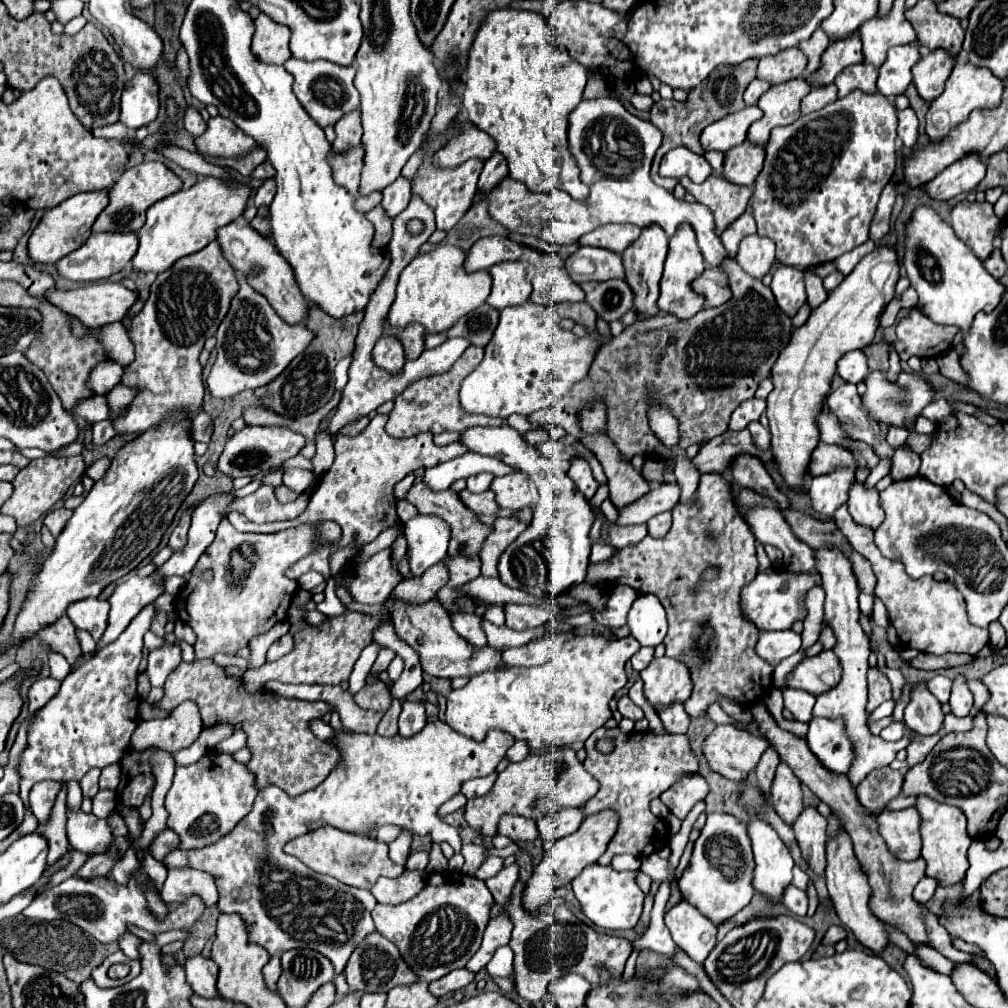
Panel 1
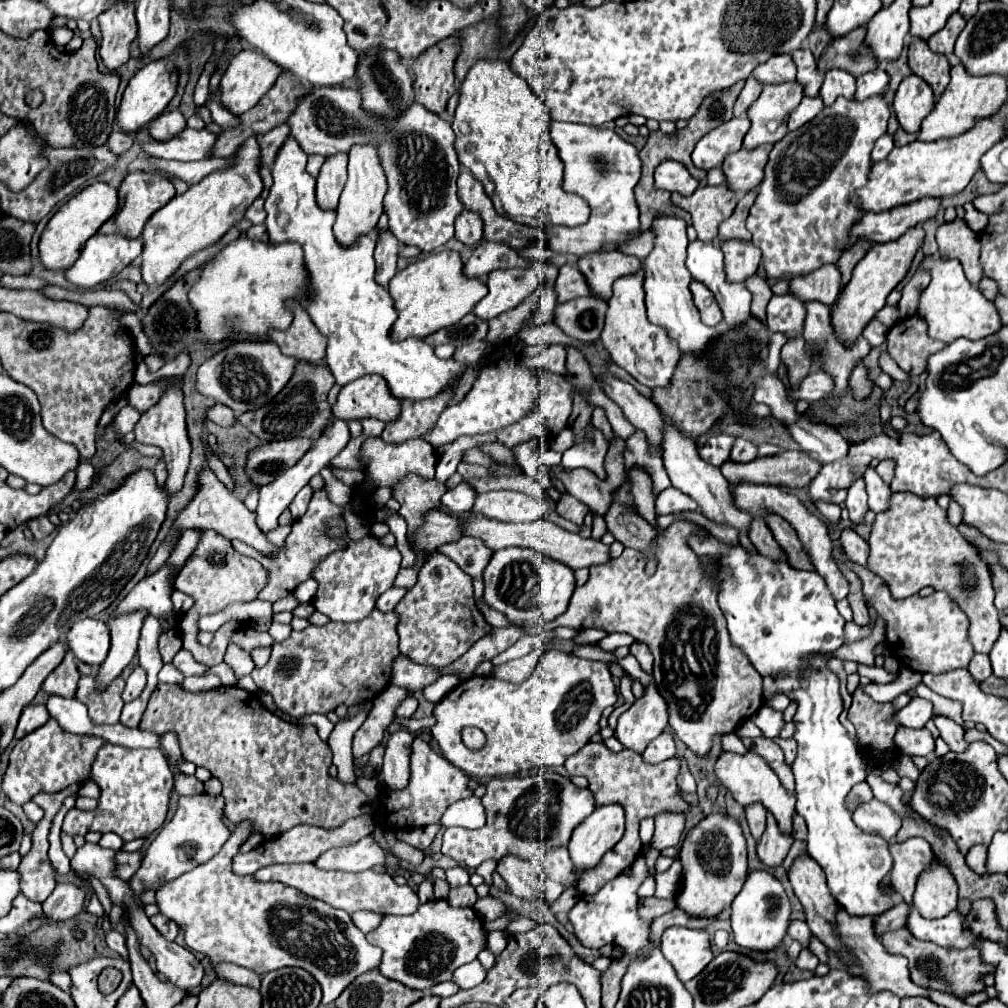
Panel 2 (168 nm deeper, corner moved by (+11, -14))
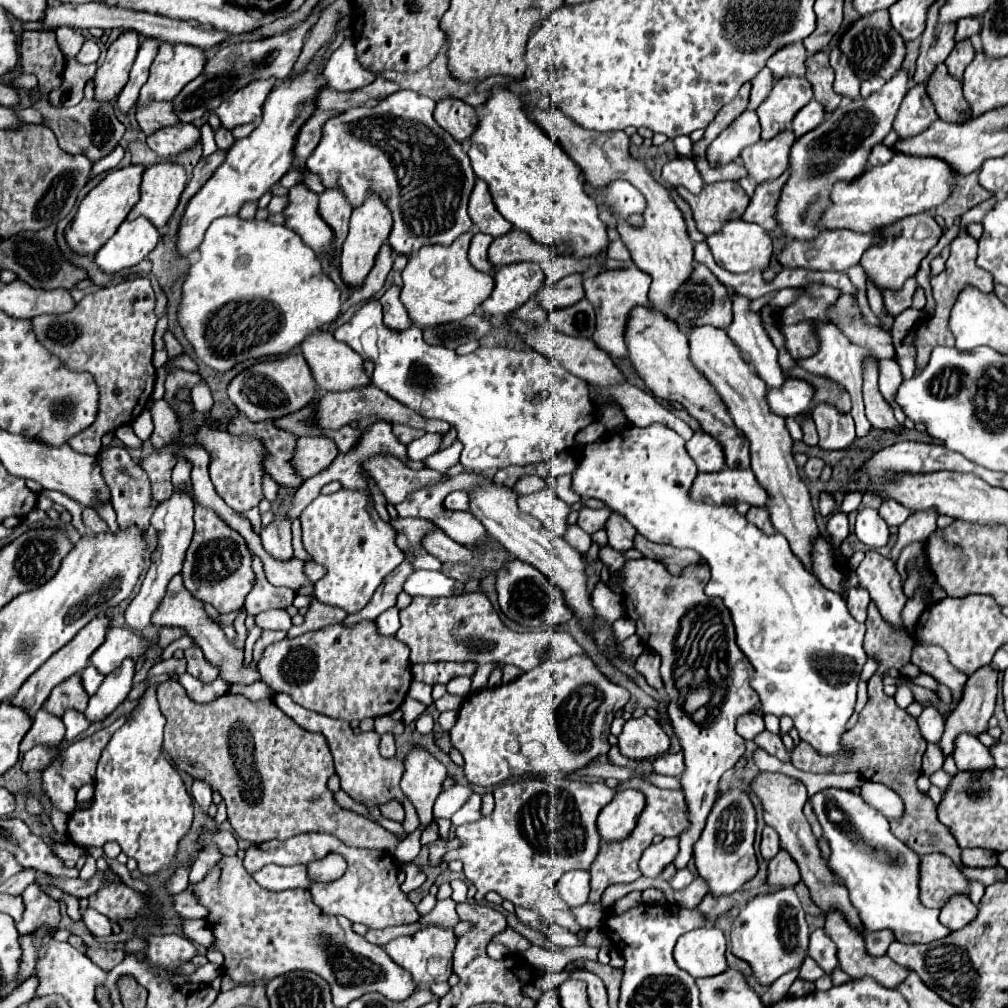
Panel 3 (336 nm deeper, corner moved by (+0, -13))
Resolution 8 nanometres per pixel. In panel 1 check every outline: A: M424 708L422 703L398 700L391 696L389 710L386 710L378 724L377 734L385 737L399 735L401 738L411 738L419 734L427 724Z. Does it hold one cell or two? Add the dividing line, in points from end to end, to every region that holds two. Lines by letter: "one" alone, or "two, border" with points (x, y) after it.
A: two, border (401, 700), (397, 720), (398, 734)

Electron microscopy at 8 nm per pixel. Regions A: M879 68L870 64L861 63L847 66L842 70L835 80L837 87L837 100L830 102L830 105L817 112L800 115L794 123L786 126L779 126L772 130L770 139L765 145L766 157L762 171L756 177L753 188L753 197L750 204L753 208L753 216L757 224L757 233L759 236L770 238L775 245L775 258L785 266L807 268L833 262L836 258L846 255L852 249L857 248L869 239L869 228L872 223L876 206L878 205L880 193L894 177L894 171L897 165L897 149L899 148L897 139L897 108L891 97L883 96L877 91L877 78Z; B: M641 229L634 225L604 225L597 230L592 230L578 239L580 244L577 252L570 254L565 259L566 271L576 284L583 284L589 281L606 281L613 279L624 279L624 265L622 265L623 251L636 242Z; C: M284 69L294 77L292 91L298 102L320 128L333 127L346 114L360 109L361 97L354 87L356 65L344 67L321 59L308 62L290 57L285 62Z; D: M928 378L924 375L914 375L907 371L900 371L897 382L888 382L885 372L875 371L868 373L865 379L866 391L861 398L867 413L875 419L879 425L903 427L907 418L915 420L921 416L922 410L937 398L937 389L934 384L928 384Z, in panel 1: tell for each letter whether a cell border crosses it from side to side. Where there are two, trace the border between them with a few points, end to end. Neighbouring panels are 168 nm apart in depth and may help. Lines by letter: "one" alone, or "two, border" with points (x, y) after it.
A: two, border (877, 91), (870, 93), (861, 89), (854, 89), (841, 97), (837, 97)
B: two, border (579, 246), (602, 247), (620, 254)
C: one
D: one

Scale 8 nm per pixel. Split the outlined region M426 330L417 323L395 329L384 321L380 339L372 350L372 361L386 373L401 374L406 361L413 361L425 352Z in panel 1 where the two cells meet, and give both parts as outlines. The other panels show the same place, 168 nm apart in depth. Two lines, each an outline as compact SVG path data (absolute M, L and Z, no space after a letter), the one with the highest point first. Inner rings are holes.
M387 320L384 321L381 335L381 337L392 337L400 341L406 361L413 361L425 352L426 336L425 327L417 323L410 323L405 329L395 329Z
M380 337L372 350L372 361L386 373L401 374L406 362L402 344L392 337Z

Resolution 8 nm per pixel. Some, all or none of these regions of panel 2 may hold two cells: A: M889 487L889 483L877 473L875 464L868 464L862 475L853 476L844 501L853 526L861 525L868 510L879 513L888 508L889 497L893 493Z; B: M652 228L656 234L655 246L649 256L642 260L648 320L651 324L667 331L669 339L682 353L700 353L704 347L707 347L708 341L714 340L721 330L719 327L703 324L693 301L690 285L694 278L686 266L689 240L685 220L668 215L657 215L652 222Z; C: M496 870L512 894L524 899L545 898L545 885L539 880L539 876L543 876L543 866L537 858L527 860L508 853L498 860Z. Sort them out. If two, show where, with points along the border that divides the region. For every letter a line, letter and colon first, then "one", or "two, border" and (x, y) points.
A: two, border (862, 475), (867, 494), (867, 504), (870, 509)
B: one
C: one

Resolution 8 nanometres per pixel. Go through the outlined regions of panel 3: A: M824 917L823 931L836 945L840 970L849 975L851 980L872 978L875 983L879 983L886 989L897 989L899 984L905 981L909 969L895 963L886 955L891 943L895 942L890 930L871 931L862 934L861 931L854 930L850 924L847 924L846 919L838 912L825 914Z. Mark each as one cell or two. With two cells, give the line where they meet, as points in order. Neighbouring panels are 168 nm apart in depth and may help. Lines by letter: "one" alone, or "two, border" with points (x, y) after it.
A: two, border (864, 934), (863, 945), (865, 951), (872, 956), (885, 955)

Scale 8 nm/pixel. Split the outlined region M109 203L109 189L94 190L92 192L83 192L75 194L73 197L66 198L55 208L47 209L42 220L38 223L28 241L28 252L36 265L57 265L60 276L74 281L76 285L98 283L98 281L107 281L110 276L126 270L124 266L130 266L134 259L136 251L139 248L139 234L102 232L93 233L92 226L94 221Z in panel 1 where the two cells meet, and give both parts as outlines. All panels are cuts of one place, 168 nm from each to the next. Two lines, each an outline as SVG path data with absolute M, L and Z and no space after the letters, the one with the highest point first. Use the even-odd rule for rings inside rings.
M109 189L94 190L66 198L55 208L47 209L28 241L28 252L36 265L57 265L57 262L82 247L90 238L94 221L109 203Z
M138 231L130 233L92 233L82 247L57 262L58 273L65 279L74 281L76 285L107 281L113 274L126 270L124 267L126 264L127 267L130 266L138 248Z

